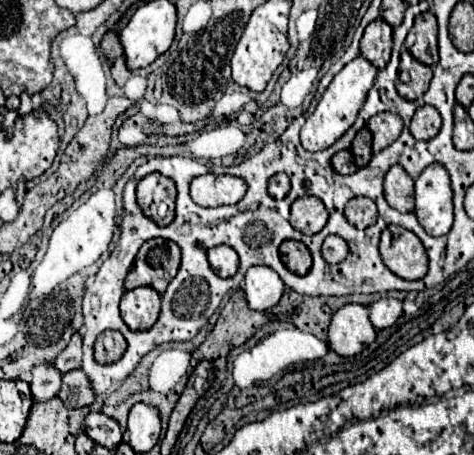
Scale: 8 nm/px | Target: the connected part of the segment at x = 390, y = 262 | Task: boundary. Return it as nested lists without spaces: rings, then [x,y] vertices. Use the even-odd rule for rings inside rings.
[[[388,225],[380,235],[380,255],[386,267],[402,279],[422,279],[428,273],[428,255],[420,239],[398,225]]]

